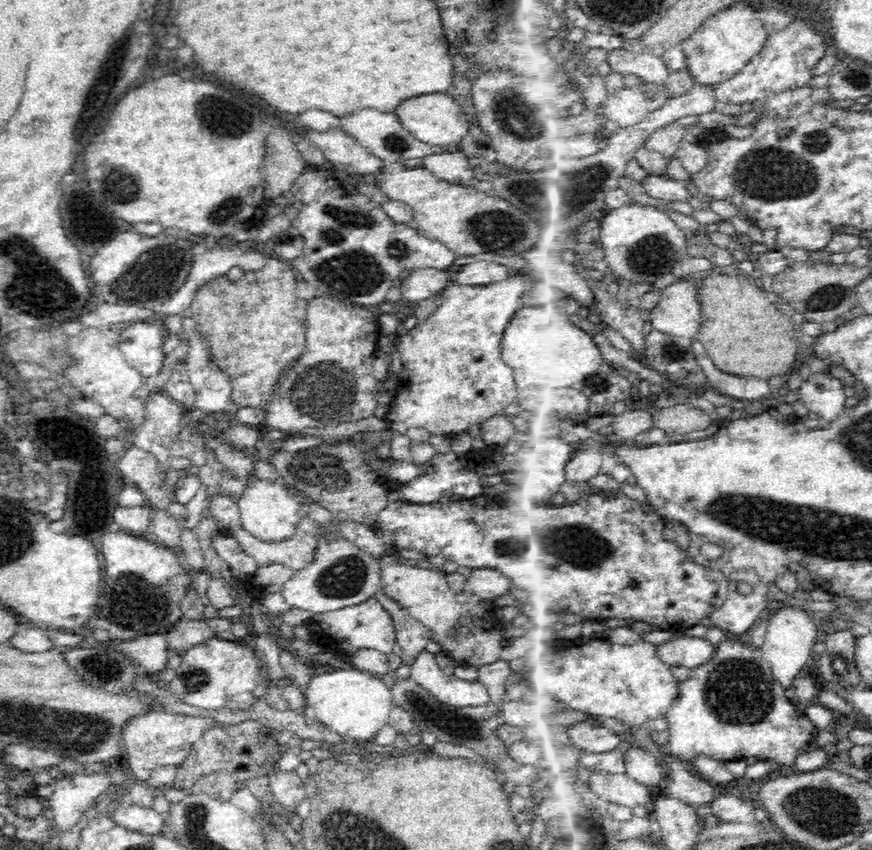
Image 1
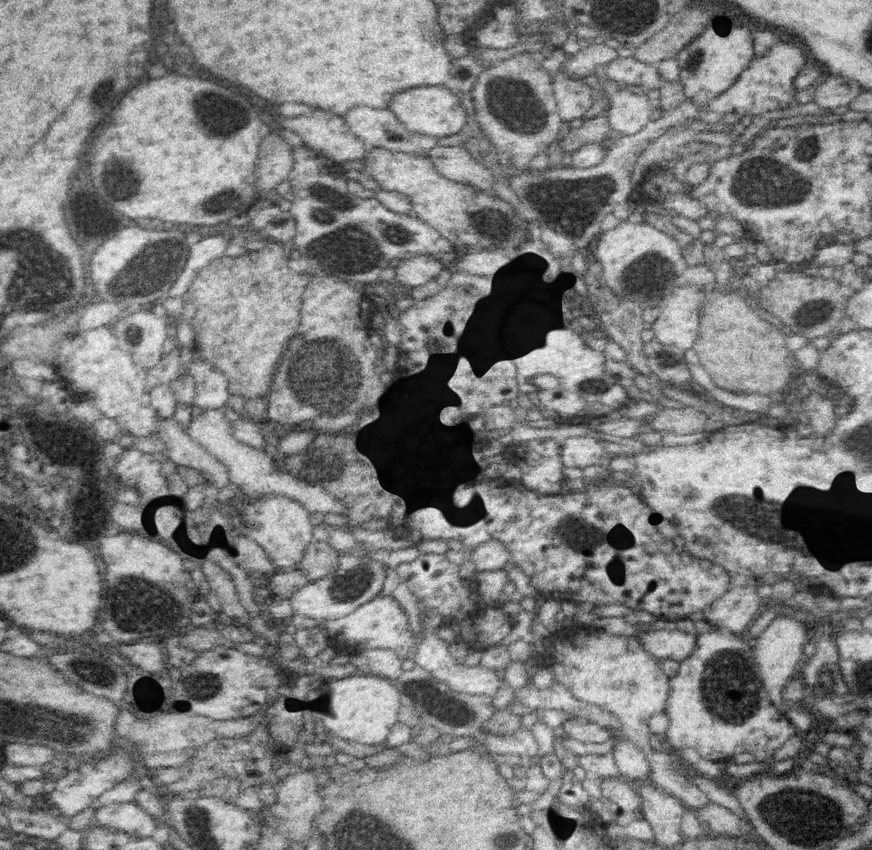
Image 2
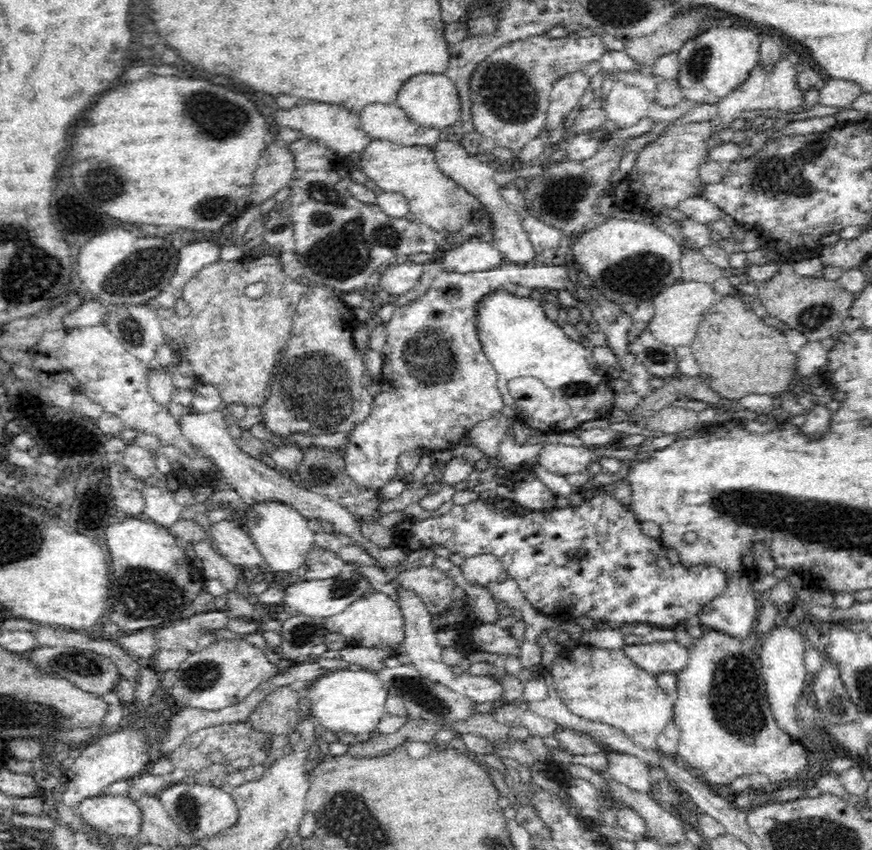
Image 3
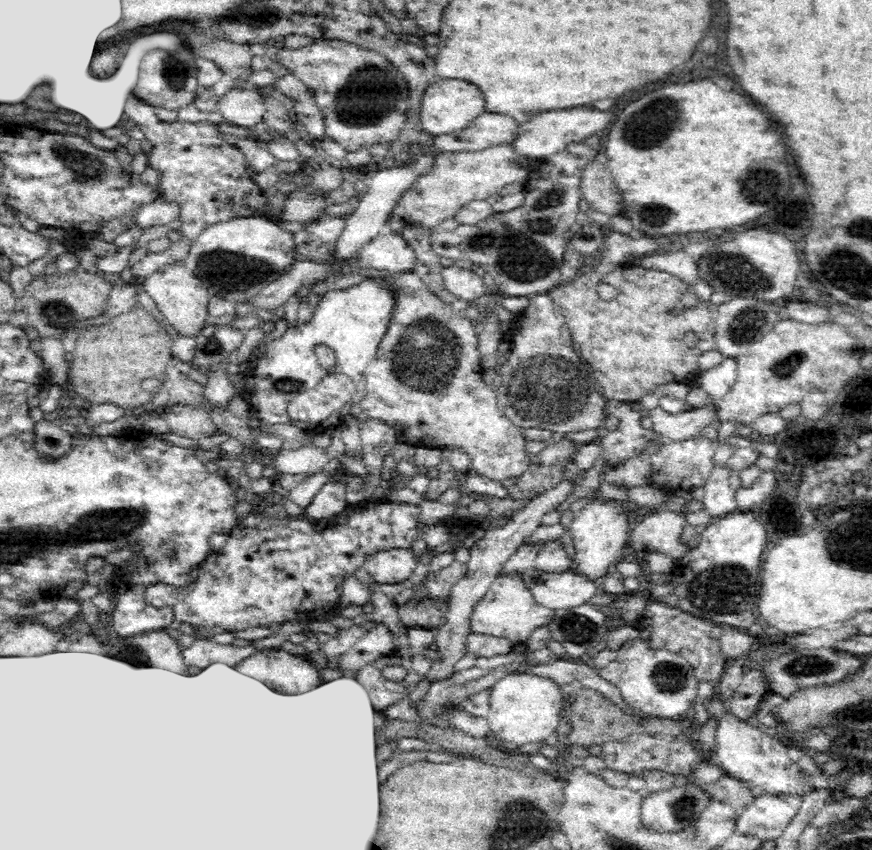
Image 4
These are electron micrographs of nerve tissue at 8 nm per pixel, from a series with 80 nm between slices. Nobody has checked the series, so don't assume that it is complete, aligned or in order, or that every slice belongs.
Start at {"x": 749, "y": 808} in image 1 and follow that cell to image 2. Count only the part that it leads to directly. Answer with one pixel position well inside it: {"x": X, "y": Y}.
{"x": 722, "y": 822}

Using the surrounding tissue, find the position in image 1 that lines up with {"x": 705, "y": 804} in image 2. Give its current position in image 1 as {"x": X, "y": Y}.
{"x": 717, "y": 803}

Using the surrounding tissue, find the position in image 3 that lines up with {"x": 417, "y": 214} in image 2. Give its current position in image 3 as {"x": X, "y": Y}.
{"x": 412, "y": 214}

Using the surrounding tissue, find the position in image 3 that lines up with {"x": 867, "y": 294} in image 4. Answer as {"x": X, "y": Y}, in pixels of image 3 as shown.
{"x": 8, "y": 296}

